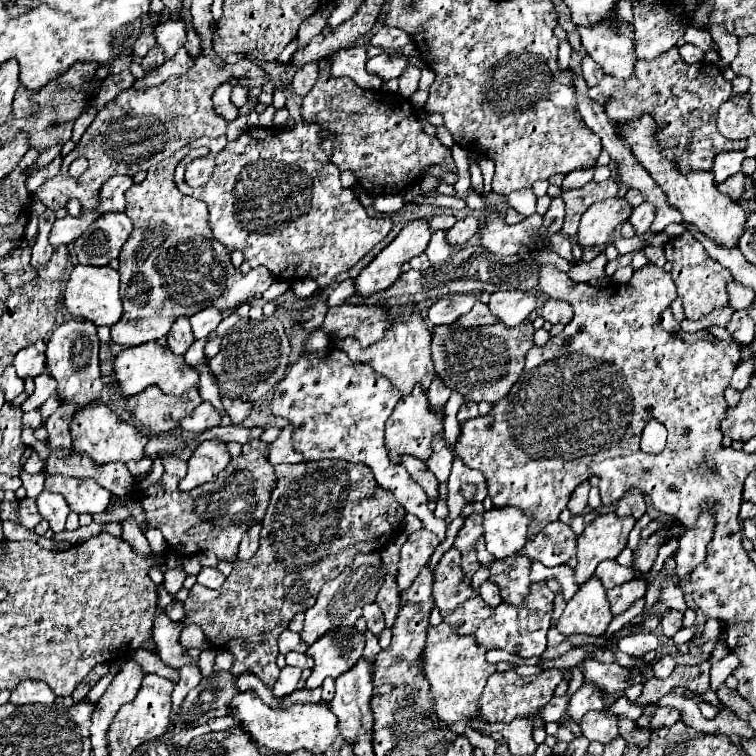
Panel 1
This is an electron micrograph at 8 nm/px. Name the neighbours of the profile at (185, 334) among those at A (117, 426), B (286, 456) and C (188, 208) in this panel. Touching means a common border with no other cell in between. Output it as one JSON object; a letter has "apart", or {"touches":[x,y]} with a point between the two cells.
{"A":"apart","B":"apart","C":{"touches":[173,323]}}

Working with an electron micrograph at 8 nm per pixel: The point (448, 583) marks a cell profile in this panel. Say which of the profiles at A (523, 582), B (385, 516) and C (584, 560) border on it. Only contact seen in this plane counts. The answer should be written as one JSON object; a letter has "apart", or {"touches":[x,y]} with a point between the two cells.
{"A":{"touches":[522,602]},"B":"apart","C":"apart"}

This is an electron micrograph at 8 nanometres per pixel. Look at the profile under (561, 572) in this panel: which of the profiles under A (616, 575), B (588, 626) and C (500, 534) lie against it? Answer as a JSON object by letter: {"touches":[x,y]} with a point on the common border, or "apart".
{"A":"apart","B":{"touches":[574,594]},"C":"apart"}

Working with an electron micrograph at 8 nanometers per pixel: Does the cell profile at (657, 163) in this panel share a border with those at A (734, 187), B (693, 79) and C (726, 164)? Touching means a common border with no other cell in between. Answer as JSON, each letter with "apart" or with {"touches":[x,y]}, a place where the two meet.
{"A":{"touches":[725,194]},"B":{"touches":[659,143]},"C":{"touches":[714,176]}}

